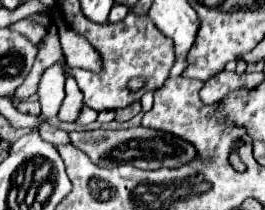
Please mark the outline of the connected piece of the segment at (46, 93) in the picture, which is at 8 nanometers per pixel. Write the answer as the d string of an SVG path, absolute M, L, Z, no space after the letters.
M64 60L52 64L52 68L44 70L44 76L38 84L38 100L42 104L40 122L48 122L54 118L64 102Z

